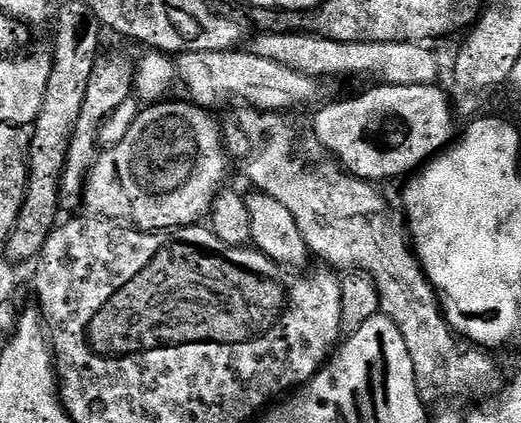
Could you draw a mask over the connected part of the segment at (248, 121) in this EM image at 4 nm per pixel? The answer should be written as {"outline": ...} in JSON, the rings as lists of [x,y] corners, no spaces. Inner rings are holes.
{"outline":[[[243,107],[228,125],[225,125],[225,148],[232,158],[243,161],[239,169],[252,181],[254,188],[260,193],[267,193],[277,203],[289,207],[293,219],[297,219],[297,228],[305,238],[308,254],[320,257],[335,271],[362,271],[370,273],[379,292],[379,308],[382,316],[389,318],[401,331],[401,339],[405,339],[405,348],[409,351],[409,359],[413,359],[413,375],[415,390],[425,403],[443,401],[446,397],[483,397],[494,399],[505,388],[505,377],[499,370],[488,350],[466,341],[458,336],[447,318],[443,316],[443,306],[439,303],[439,295],[427,278],[427,272],[415,256],[404,230],[391,225],[391,217],[387,214],[387,201],[378,193],[376,186],[370,181],[362,181],[347,172],[338,161],[326,159],[316,165],[306,165],[299,158],[299,149],[295,146],[295,129],[286,121],[286,116],[275,111],[260,111]]]}

